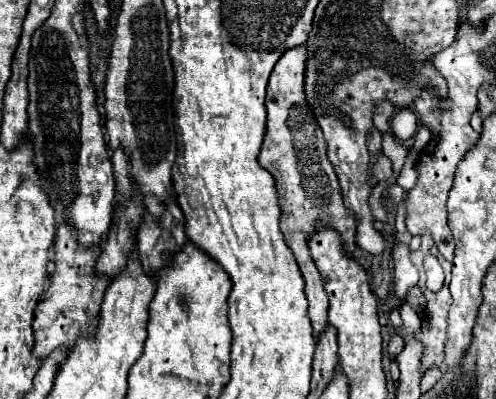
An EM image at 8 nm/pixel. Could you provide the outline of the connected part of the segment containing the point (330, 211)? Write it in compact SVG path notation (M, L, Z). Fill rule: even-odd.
M304 46L292 48L284 52L284 56L278 60L278 64L274 66L270 74L268 92L266 92L268 122L266 122L266 136L264 136L260 154L258 154L258 162L276 180L278 202L282 208L280 230L286 238L286 244L294 252L296 262L306 282L306 298L310 304L308 316L312 320L312 328L314 332L320 332L320 328L328 324L326 320L326 300L328 298L324 290L324 280L310 256L306 242L312 232L314 220L321 215L322 224L330 224L340 234L346 252L352 255L357 247L356 218L342 202L336 172L326 158L326 142L324 142L322 130L316 124L316 118L304 96L304 60L306 60L306 48ZM320 202L328 203L320 205Z

